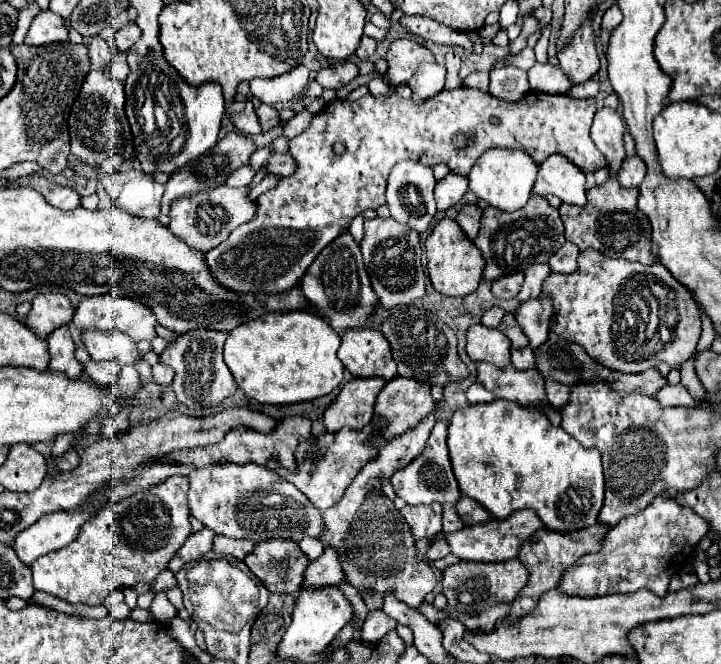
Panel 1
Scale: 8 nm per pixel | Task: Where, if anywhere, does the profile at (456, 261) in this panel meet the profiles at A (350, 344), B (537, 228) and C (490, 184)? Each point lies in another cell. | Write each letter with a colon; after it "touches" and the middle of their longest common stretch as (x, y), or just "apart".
A: apart
B: touches (482, 256)
C: apart

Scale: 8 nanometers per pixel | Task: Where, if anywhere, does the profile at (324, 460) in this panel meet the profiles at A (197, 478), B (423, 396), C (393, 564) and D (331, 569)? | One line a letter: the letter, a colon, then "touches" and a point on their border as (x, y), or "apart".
A: touches (302, 493)
B: touches (380, 419)
C: touches (352, 481)
D: apart

